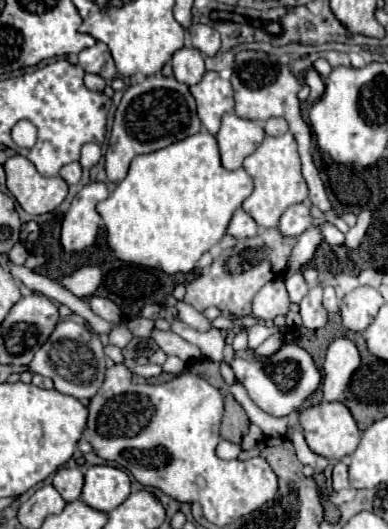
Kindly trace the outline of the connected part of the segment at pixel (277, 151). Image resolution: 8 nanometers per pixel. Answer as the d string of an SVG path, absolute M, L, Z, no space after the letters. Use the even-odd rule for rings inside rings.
M287 131L285 135L277 137L265 137L263 143L251 153L243 167L249 171L249 175L255 181L255 191L243 201L243 209L257 221L259 227L275 227L281 213L293 205L293 203L305 203L307 201L307 183L301 175L301 161L297 151L295 137Z

